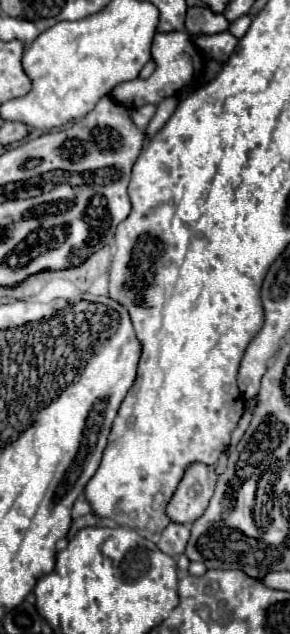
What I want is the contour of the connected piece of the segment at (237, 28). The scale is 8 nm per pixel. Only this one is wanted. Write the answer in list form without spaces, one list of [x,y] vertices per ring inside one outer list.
[[[240,16],[238,20],[234,20],[232,24],[230,24],[230,28],[228,28],[228,32],[232,34],[232,36],[236,36],[236,38],[242,38],[244,34],[246,34],[246,30],[248,30],[248,26],[250,26],[250,16]]]

